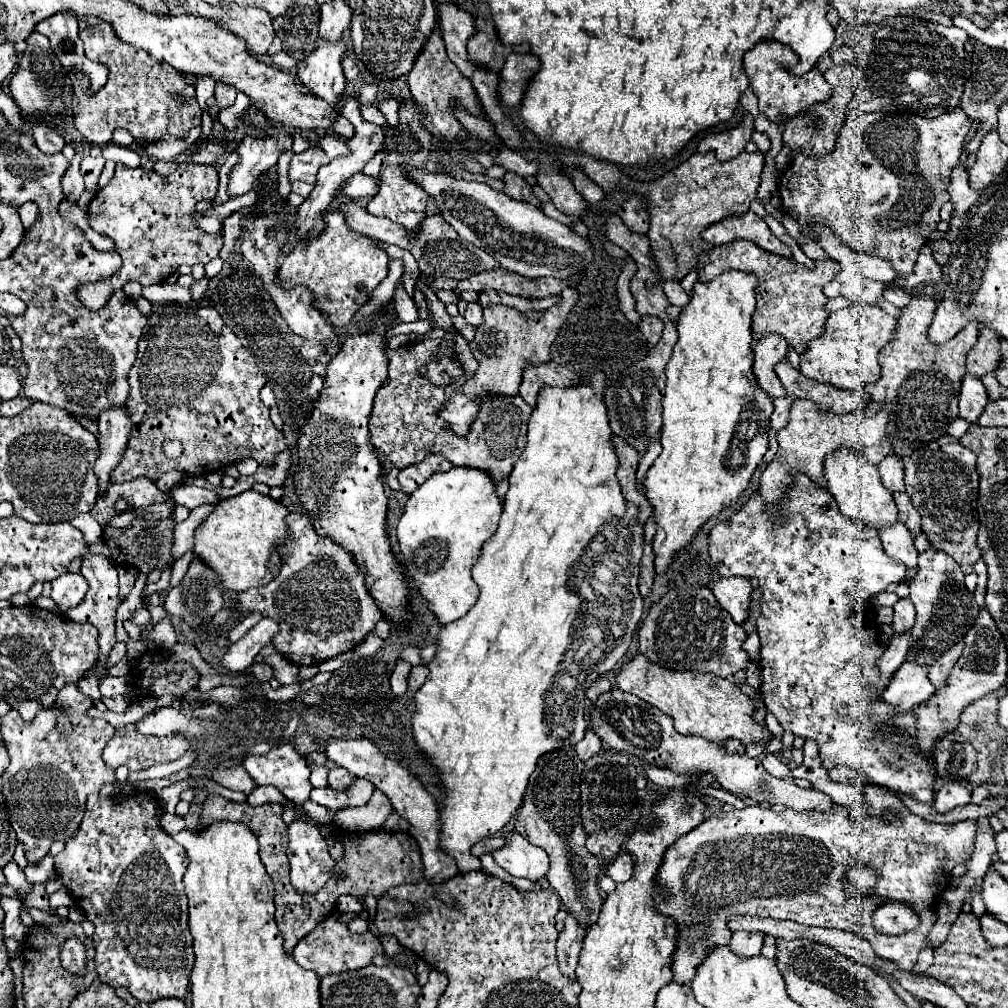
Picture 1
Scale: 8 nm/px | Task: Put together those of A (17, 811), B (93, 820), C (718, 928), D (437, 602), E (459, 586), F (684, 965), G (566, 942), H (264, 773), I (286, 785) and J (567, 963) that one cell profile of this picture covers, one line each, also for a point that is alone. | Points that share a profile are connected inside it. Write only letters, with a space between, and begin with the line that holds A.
A
B
C F
D E
G J
H I

